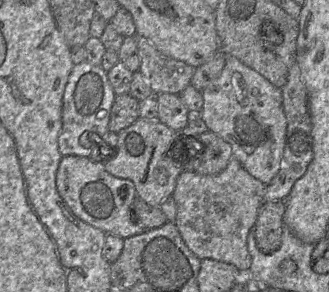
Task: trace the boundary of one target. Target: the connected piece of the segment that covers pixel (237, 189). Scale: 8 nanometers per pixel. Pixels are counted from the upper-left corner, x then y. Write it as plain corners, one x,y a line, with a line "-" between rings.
234,157
218,174
182,171
172,198
177,206
174,223
186,246
201,260
213,259
229,263
241,273
248,272
251,256
247,248
247,236
264,203
265,188
266,185
250,175

